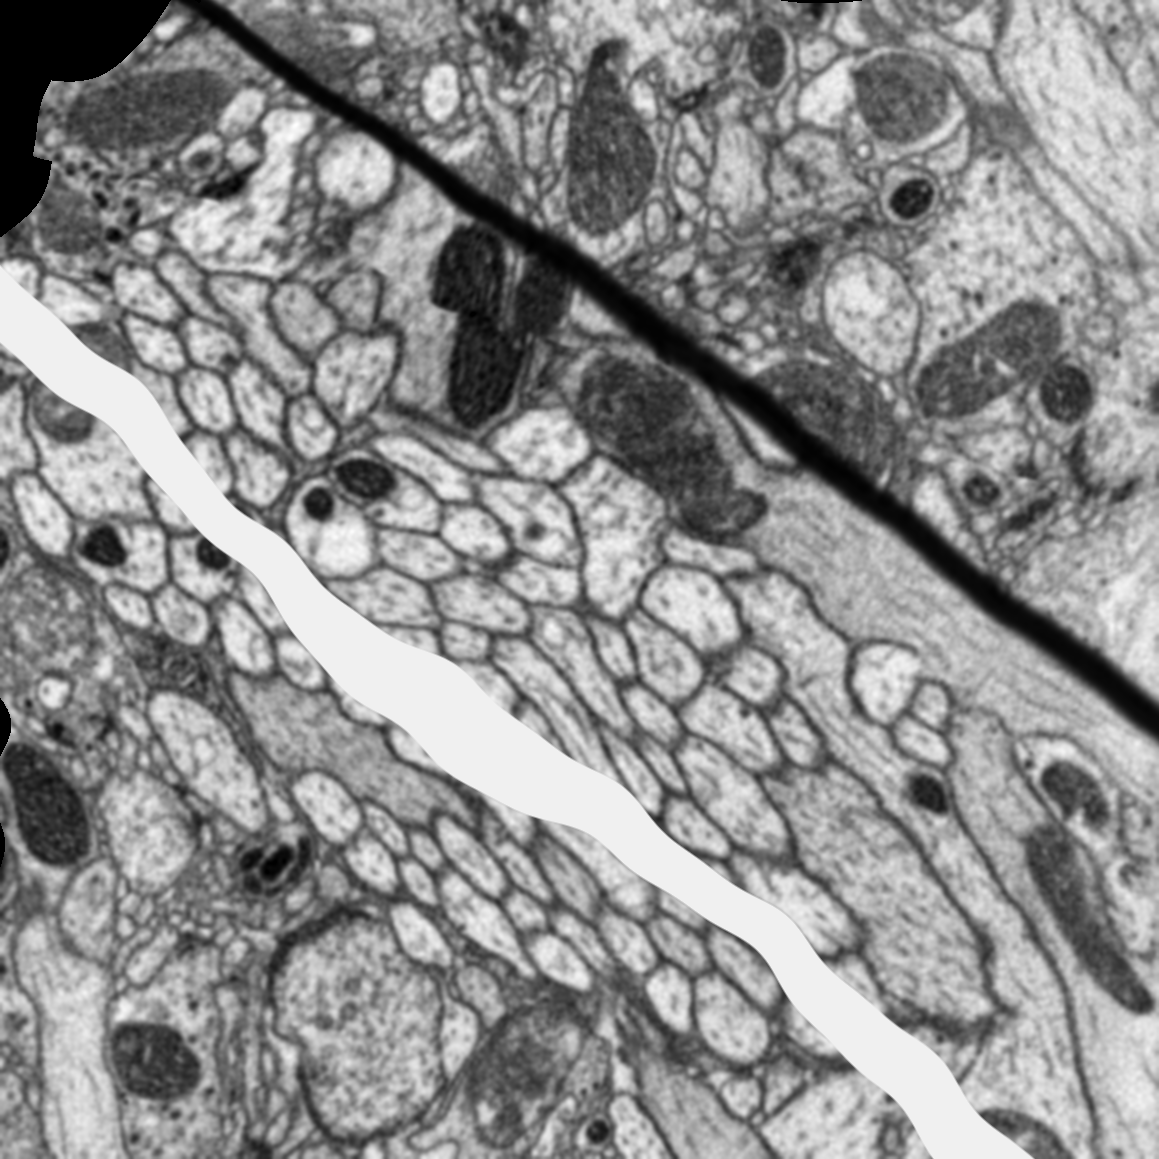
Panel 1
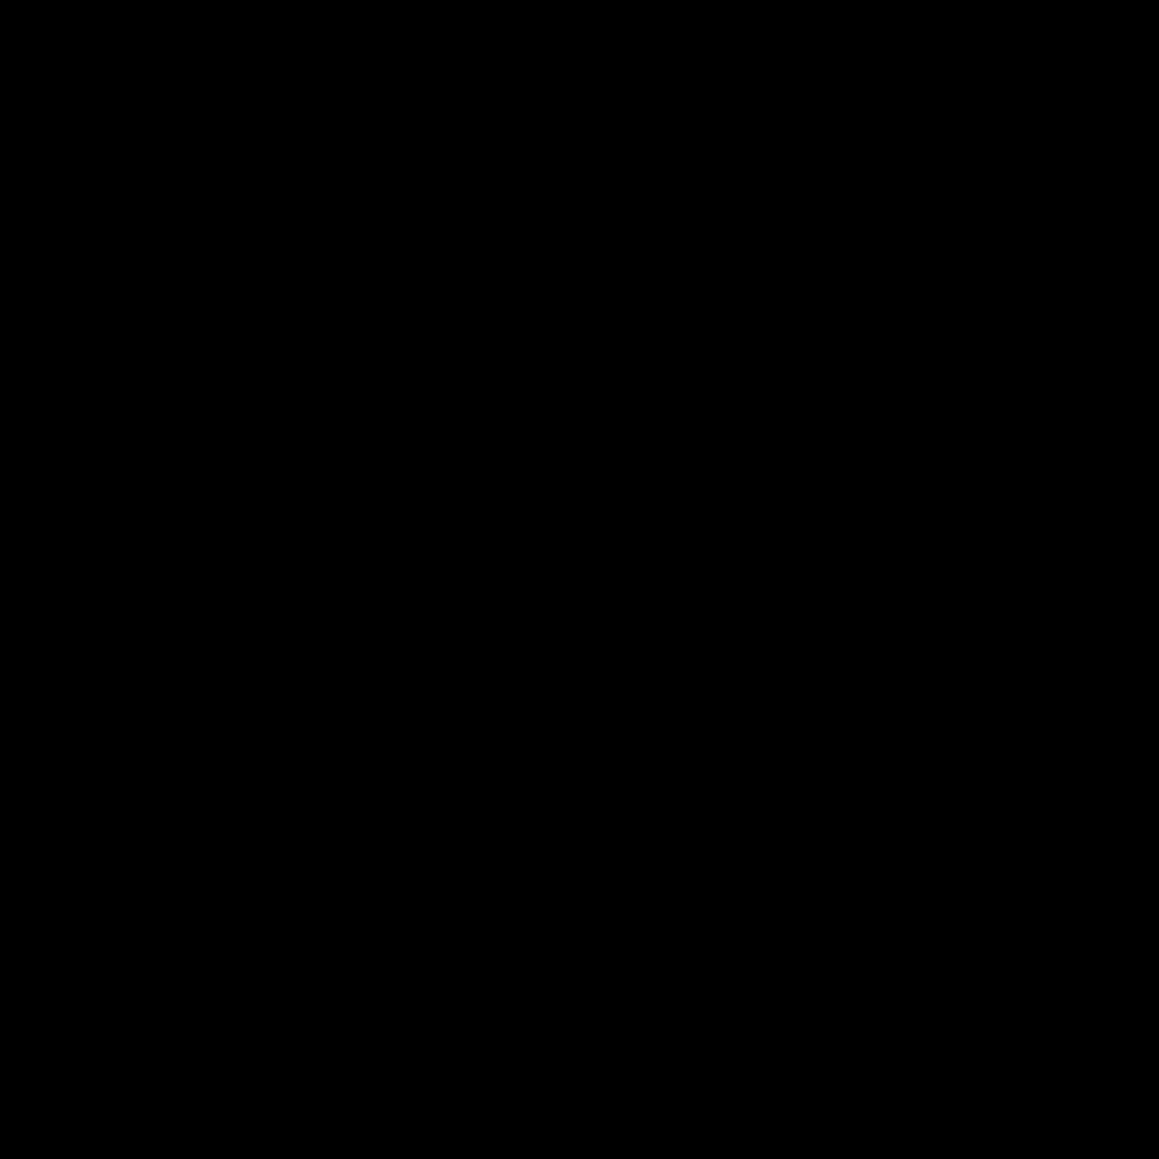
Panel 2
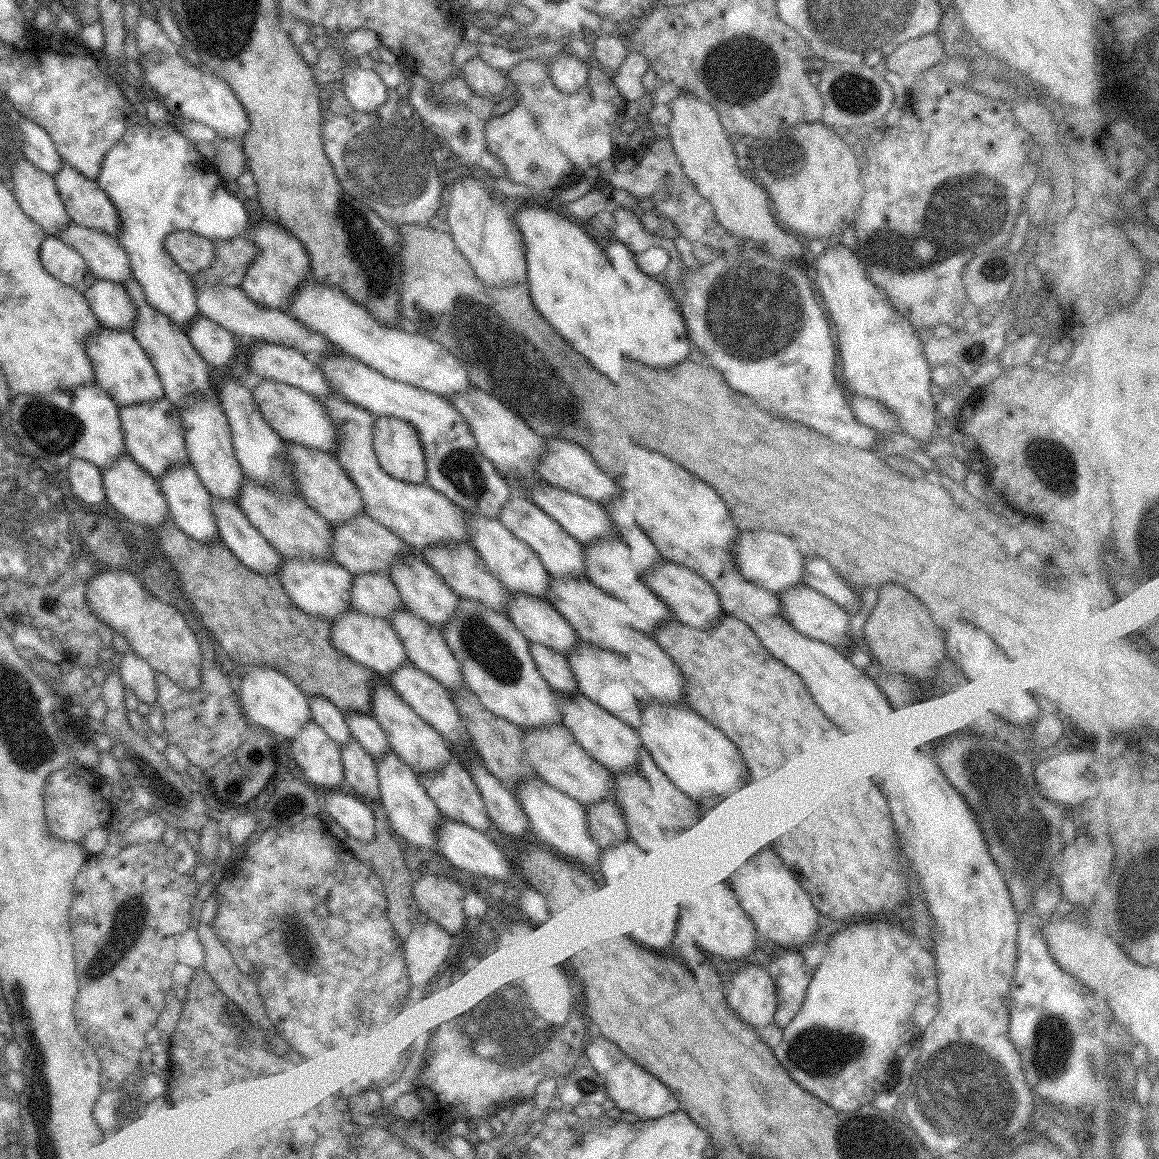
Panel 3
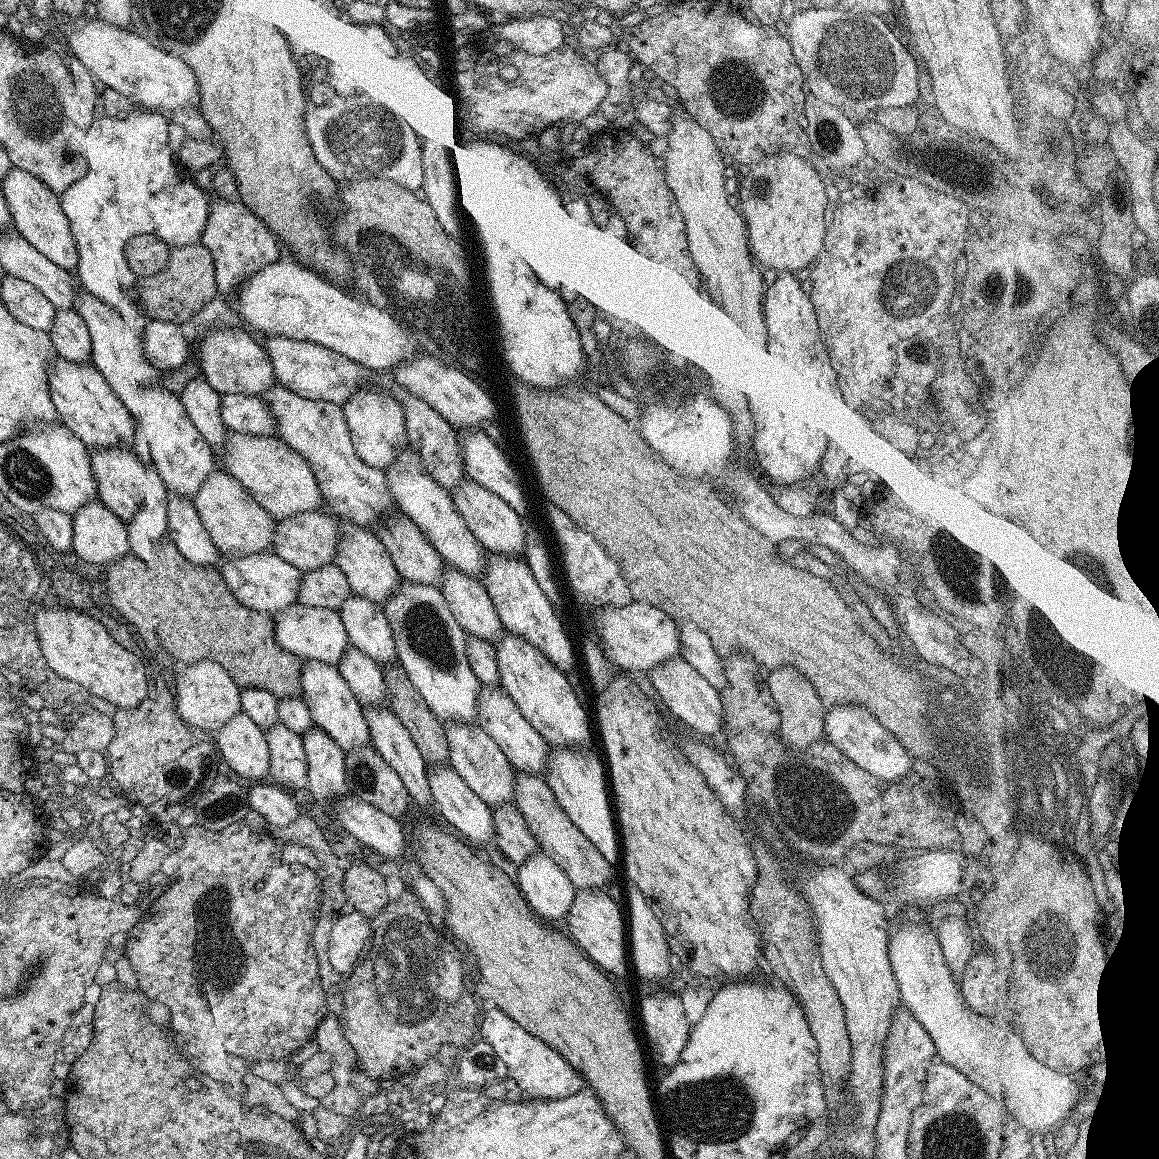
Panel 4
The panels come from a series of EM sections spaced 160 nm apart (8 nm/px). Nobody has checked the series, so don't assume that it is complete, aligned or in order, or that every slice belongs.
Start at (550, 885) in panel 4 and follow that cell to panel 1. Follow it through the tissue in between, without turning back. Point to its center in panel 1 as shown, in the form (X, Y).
(670, 990)

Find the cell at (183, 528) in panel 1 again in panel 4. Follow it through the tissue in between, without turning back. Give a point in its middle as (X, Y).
(84, 400)

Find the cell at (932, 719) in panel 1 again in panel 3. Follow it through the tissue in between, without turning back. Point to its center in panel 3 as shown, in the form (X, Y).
(819, 573)

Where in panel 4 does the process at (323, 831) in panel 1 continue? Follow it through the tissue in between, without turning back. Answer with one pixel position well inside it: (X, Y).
(208, 698)

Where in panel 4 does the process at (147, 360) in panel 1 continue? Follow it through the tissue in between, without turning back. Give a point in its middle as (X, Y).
(25, 301)

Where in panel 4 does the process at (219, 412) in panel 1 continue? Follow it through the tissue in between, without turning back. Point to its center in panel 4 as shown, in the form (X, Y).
(71, 336)

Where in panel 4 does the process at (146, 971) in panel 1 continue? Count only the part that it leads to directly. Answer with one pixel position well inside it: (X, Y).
(82, 857)

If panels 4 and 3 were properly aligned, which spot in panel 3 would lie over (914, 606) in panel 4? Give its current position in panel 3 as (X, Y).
(1019, 509)

